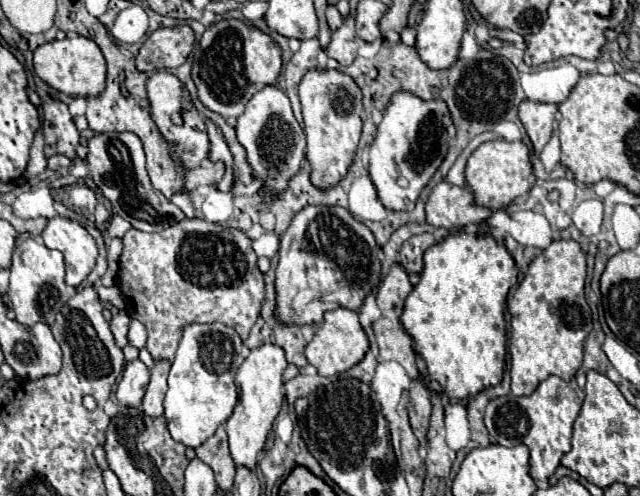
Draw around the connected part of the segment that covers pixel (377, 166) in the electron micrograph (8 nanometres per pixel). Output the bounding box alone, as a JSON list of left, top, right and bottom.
[369,92,455,210]

